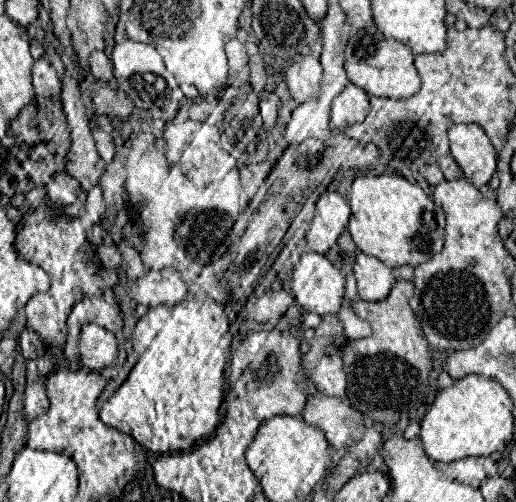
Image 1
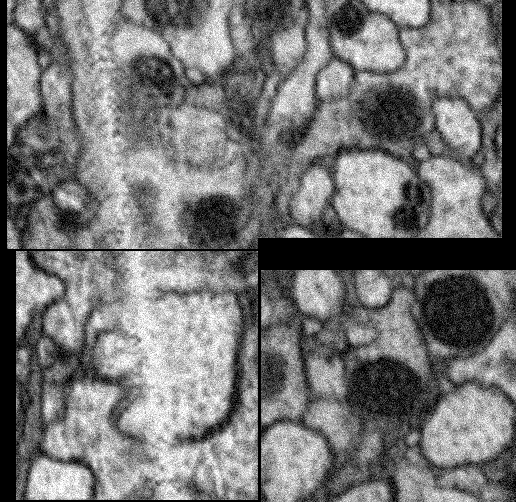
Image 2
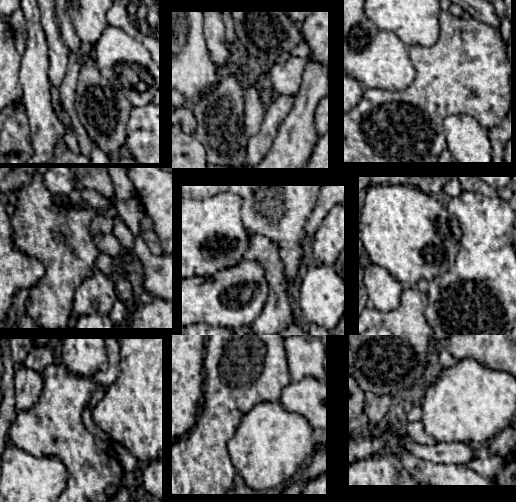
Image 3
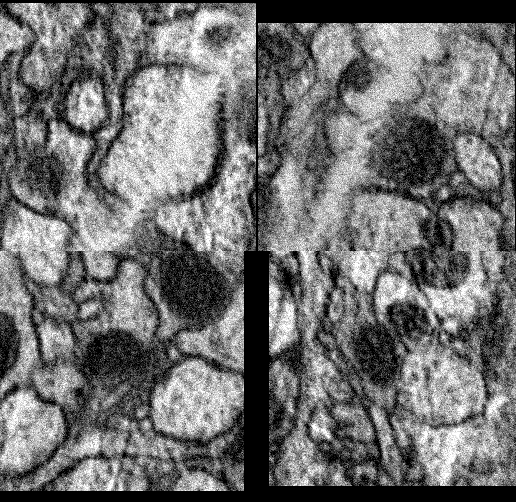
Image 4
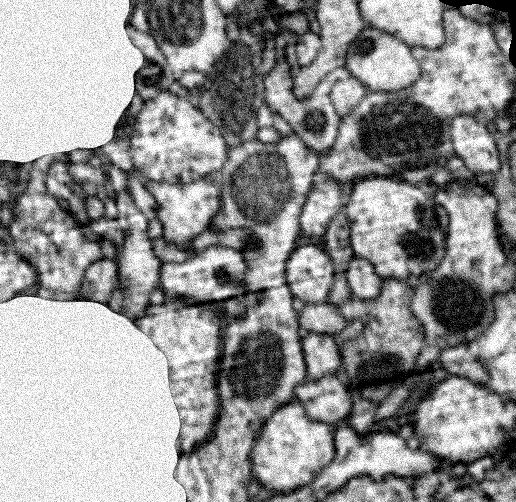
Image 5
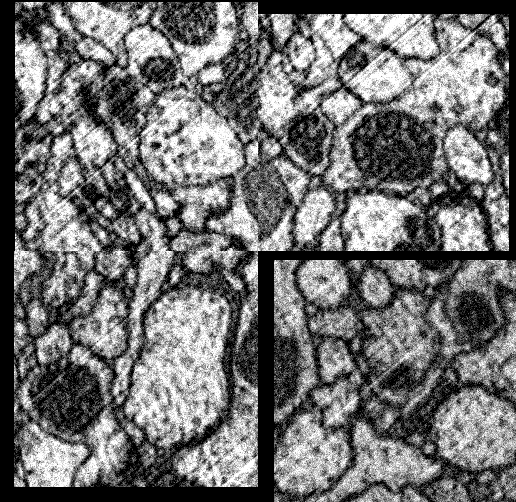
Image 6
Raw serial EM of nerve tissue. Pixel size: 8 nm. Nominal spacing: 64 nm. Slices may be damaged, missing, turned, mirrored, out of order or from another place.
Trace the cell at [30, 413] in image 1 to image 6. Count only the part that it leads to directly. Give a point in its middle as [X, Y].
[56, 344]

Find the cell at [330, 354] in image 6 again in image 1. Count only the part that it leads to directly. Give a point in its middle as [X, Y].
[328, 375]

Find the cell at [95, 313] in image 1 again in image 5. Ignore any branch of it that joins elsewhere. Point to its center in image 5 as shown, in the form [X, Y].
[100, 279]

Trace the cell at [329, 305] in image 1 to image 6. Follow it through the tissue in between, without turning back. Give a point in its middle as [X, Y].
[324, 280]

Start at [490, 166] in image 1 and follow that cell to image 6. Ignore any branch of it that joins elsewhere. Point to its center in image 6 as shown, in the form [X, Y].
[467, 157]

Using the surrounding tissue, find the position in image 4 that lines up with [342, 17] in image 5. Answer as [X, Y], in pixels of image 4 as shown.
[335, 48]

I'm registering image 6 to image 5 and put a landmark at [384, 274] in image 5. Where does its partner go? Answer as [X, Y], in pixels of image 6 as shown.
[400, 283]

